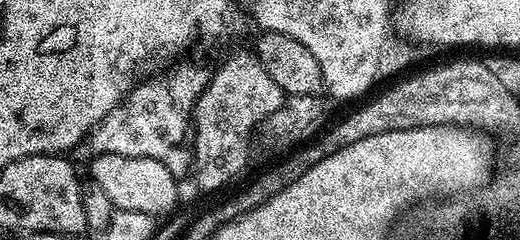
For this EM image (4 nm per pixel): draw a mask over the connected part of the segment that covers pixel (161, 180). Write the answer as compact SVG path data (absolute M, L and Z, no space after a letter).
M107 154L93 156L93 165L89 168L88 175L107 193L107 198L111 198L114 209L139 210L143 214L160 218L164 212L169 212L177 204L177 184L178 177L163 166L155 158L131 158L130 156L120 156L119 154Z

